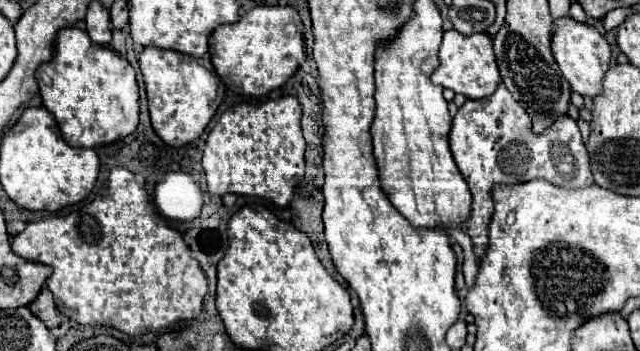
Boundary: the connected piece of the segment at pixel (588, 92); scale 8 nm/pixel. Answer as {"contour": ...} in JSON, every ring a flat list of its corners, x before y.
{"contour":[[571,17,557,19,551,49,553,49,553,55,557,59,557,65,563,73,563,77,569,81,569,85,575,93,579,93,581,97,601,95,603,77,605,77,605,73,609,69,609,61,611,61,611,47,599,31,595,31,593,27,589,27,585,23,577,23]]}

